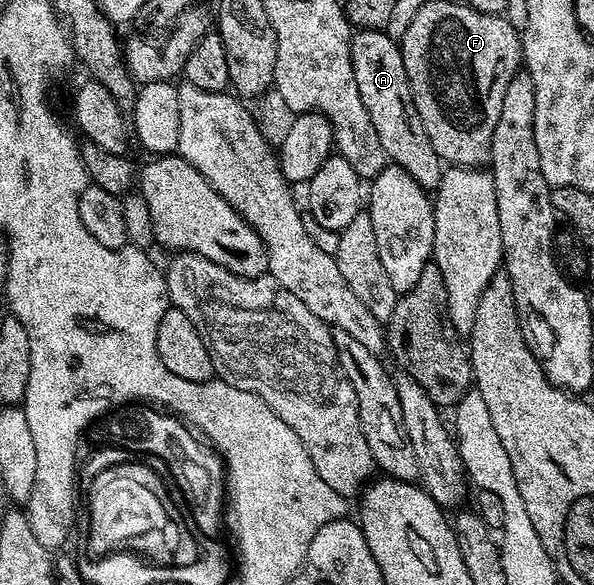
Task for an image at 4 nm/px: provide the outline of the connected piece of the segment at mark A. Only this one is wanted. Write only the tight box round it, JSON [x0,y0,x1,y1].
[350,29,446,188]

